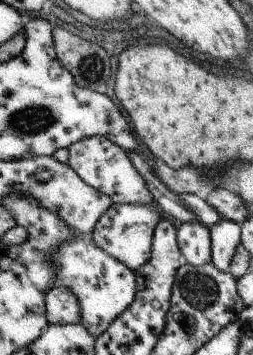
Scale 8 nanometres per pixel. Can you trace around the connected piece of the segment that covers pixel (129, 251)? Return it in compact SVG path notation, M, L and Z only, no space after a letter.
M111 203L95 222L91 239L102 252L133 271L149 257L153 228L160 218L155 205Z

